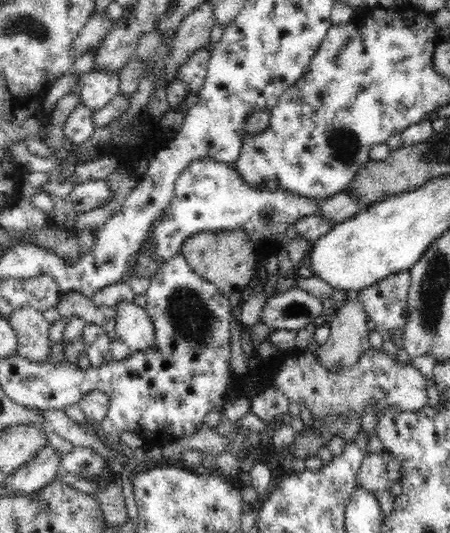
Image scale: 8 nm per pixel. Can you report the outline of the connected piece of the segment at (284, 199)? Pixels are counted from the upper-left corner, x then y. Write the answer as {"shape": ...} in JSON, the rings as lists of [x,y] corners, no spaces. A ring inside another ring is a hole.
{"shape":[[[209,158],[193,161],[177,177],[173,199],[150,229],[152,256],[139,251],[133,256],[136,264],[133,267],[128,266],[128,273],[131,277],[153,277],[161,263],[169,261],[175,253],[180,253],[189,237],[203,231],[215,233],[223,229],[244,229],[249,240],[260,249],[271,243],[279,243],[286,229],[297,220],[318,213],[321,200],[323,199],[301,197],[282,189],[253,187],[241,179],[233,162],[221,163]]]}

